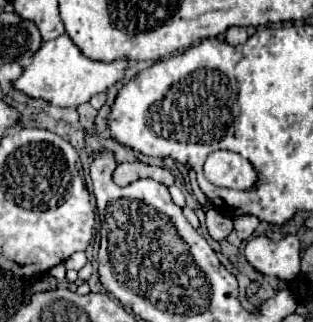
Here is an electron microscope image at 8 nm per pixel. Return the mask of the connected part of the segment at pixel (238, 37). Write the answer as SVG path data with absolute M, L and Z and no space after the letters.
M231 27L231 29L227 29L227 33L225 33L225 41L229 43L229 45L241 45L241 43L245 43L249 39L249 33L247 33L247 29L243 29L243 27Z

